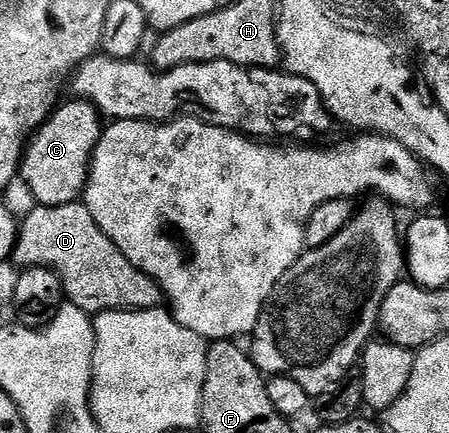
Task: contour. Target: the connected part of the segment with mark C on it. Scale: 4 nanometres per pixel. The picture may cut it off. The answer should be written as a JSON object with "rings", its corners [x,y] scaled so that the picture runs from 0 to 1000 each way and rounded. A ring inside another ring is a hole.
{"rings":[[[151,229],[140,242],[143,236],[118,252],[116,268],[98,282],[98,291],[71,309],[71,323],[53,349],[53,370],[45,374],[42,406],[49,418],[53,409],[80,473],[156,473],[185,448],[196,423],[196,383],[205,379],[205,353],[227,305],[225,266],[203,238]]]}

